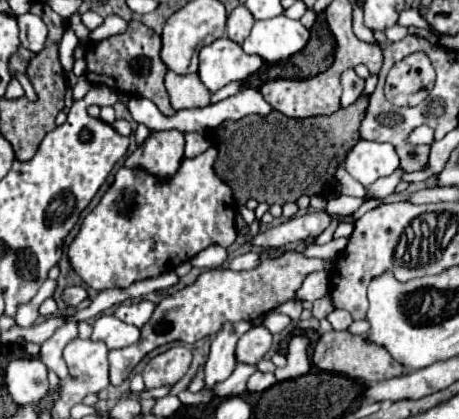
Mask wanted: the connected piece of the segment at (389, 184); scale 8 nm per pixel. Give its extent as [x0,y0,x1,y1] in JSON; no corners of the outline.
[365,168,404,201]

